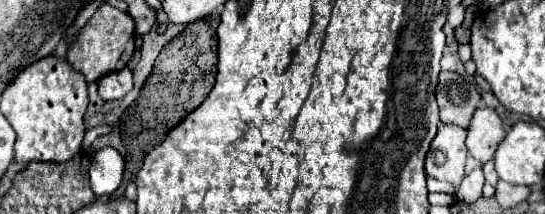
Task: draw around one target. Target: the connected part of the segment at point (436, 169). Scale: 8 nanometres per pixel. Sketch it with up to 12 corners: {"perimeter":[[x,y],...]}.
{"perimeter":[[439,125],[425,159],[429,177],[459,187],[463,127]]}

